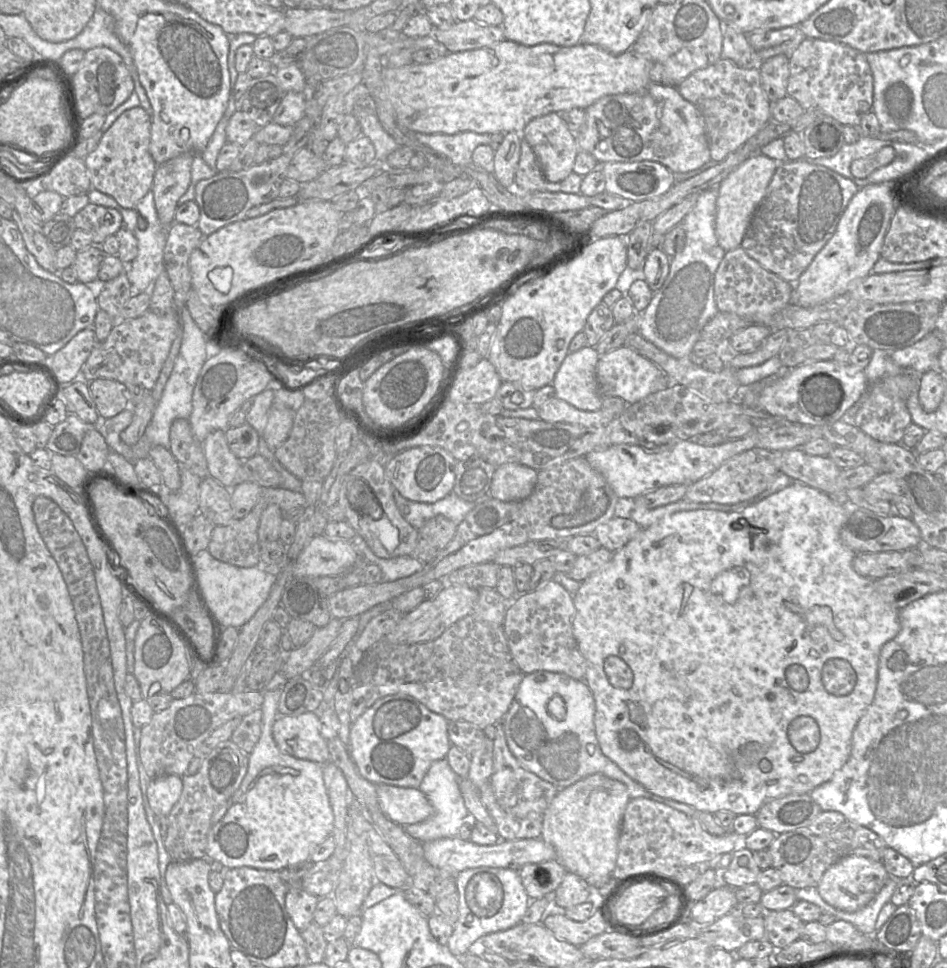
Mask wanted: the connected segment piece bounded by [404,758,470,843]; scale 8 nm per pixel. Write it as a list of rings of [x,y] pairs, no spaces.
[[[447,758],[432,763],[419,789],[433,806],[434,814],[422,822],[405,826],[406,833],[421,843],[441,838],[457,837],[460,827],[466,822],[466,818],[470,813],[464,804],[458,784],[458,777],[450,767]]]

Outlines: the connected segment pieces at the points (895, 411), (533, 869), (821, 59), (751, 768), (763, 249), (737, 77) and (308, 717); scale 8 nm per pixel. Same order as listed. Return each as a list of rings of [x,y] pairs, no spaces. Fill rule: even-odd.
[[[903,372],[895,376],[886,376],[869,386],[869,396],[856,413],[854,426],[873,439],[884,443],[901,443],[906,428],[912,423],[912,417],[907,408],[907,400],[916,388],[916,379],[921,374]]]
[[[558,859],[529,863],[519,871],[522,884],[531,900],[551,896],[562,883],[567,870]]]
[[[805,38],[789,58],[790,75],[787,96],[794,98],[806,111],[817,109],[842,125],[859,127],[862,117],[872,111],[873,76],[866,54],[839,42]]]
[[[794,482],[792,485],[771,494],[741,511],[724,512],[711,509],[692,509],[675,512],[663,517],[647,528],[642,528],[625,546],[613,552],[607,564],[581,582],[579,589],[573,595],[575,615],[572,627],[579,651],[585,659],[586,672],[584,681],[595,699],[594,724],[596,735],[601,750],[606,757],[648,791],[658,796],[687,804],[699,811],[712,814],[721,810],[727,810],[736,815],[756,815],[759,809],[769,800],[790,794],[809,794],[813,789],[832,778],[834,773],[848,760],[851,752],[853,731],[859,719],[874,699],[881,648],[886,642],[892,640],[900,630],[900,609],[894,608],[881,597],[876,588],[876,579],[865,578],[855,572],[853,560],[857,553],[841,541],[840,531],[850,516],[851,508],[853,507],[848,505],[848,503],[840,503],[823,491],[800,482]]]
[[[806,158],[778,163],[740,247],[763,268],[795,284],[816,254],[833,236],[843,212],[858,190],[858,186],[848,178],[824,166],[811,164]]]
[[[721,57],[715,63],[691,73],[678,84],[677,89],[701,112],[710,157],[716,162],[723,161],[738,150],[771,120],[771,102],[763,89],[759,67],[742,68]]]
[[[318,713],[278,717],[273,724],[273,739],[282,752],[296,758],[321,765],[330,760],[328,740],[321,734]]]

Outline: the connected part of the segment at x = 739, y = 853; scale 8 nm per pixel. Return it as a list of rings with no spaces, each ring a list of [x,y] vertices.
[[[739,846],[732,853],[731,863],[723,872],[723,882],[733,888],[756,883],[762,870],[756,863],[753,851]]]

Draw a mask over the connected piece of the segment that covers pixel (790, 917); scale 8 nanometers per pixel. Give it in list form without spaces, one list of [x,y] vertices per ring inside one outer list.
[[[792,909],[765,911],[765,938],[776,949],[782,949],[800,939],[805,925]]]

